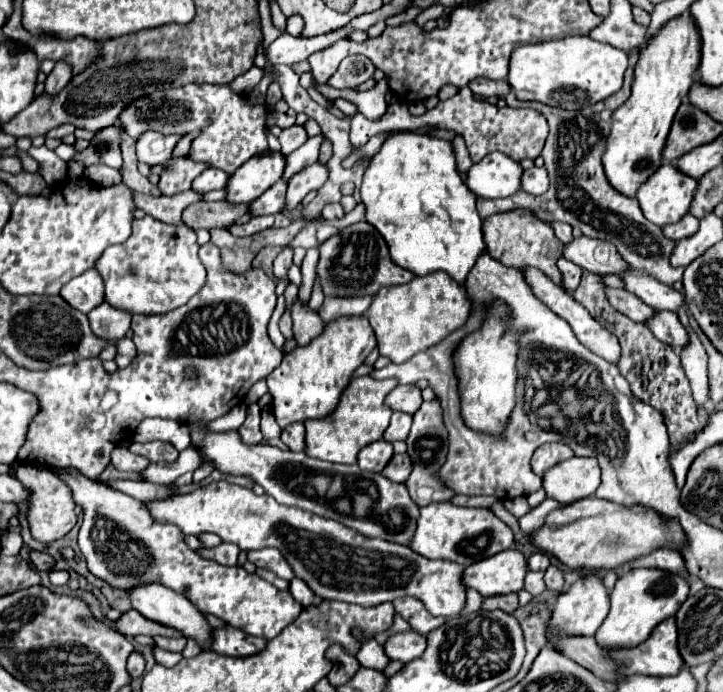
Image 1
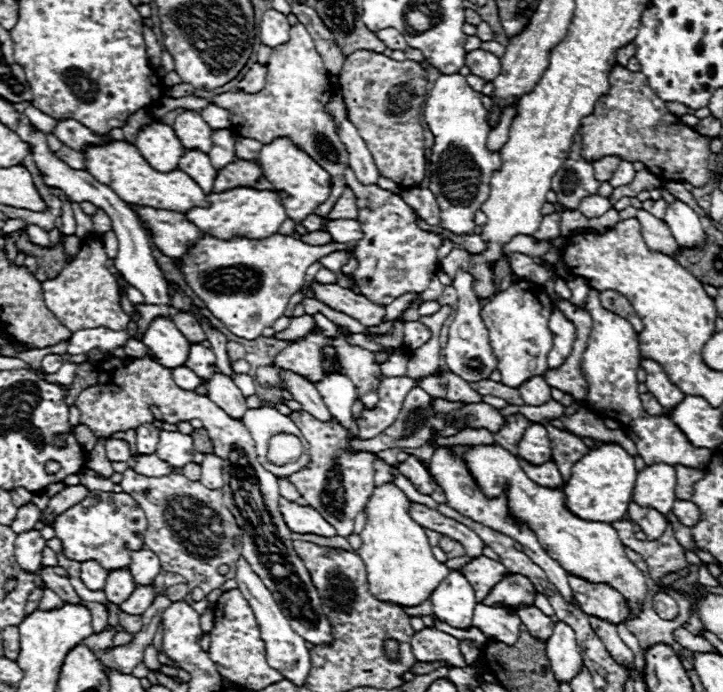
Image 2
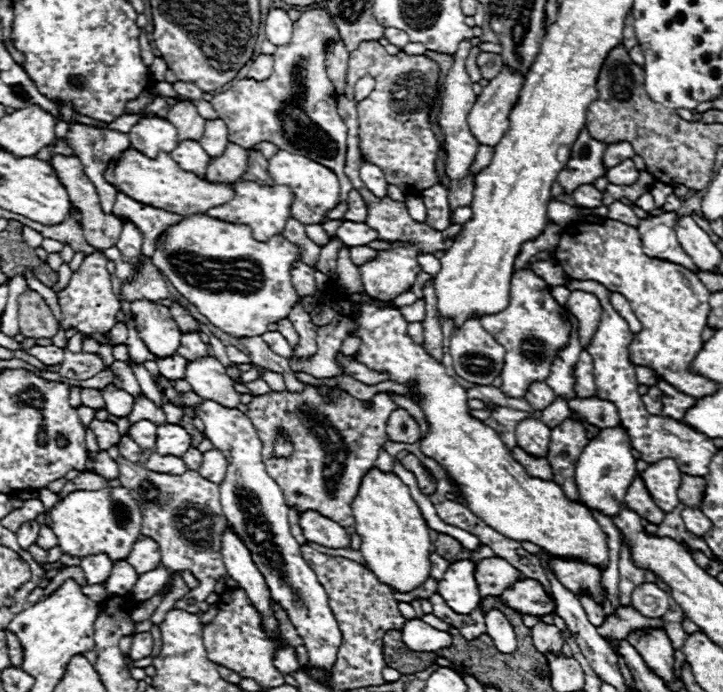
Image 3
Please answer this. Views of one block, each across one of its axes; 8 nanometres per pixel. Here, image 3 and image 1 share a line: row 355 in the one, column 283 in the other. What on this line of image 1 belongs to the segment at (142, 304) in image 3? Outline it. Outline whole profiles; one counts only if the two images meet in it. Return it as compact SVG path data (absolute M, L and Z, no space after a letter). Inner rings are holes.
M282 152L256 154L230 176L230 182L226 184L226 200L232 200L236 204L254 202L282 178L284 168L286 156Z

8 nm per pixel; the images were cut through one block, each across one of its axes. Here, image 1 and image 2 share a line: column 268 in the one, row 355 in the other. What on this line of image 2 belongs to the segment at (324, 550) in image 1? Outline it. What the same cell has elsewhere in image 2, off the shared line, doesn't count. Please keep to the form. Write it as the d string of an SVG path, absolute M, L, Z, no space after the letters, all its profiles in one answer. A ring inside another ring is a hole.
M518 280L504 292L496 294L492 302L482 308L482 320L488 328L492 350L498 358L498 372L502 374L502 384L510 388L520 388L528 378L542 376L548 370L546 356L552 348L554 336L548 328L552 314L552 302L544 286Z

